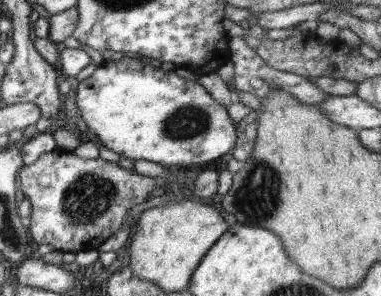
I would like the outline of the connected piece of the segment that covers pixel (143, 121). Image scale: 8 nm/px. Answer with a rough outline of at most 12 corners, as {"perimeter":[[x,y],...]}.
{"perimeter":[[136,56],[77,85],[99,143],[169,168],[233,151],[199,83]]}

